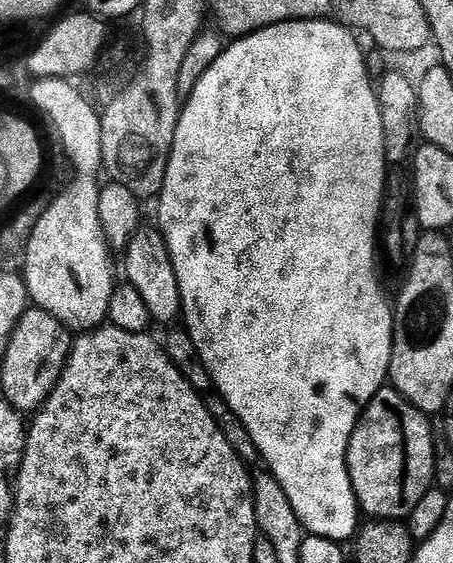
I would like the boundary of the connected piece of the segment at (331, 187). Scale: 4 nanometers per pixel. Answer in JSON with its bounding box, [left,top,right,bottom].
[158,19,394,543]

